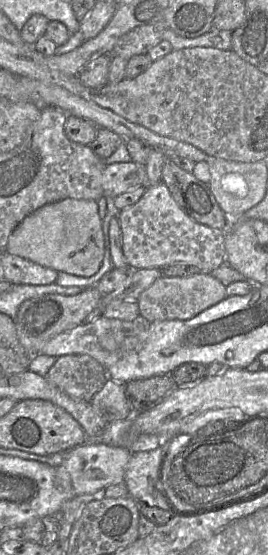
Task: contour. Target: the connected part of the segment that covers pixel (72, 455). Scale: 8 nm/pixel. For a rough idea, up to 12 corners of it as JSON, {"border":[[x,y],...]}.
{"border":[[87,440],[64,452],[74,495],[124,481],[131,451]]}

